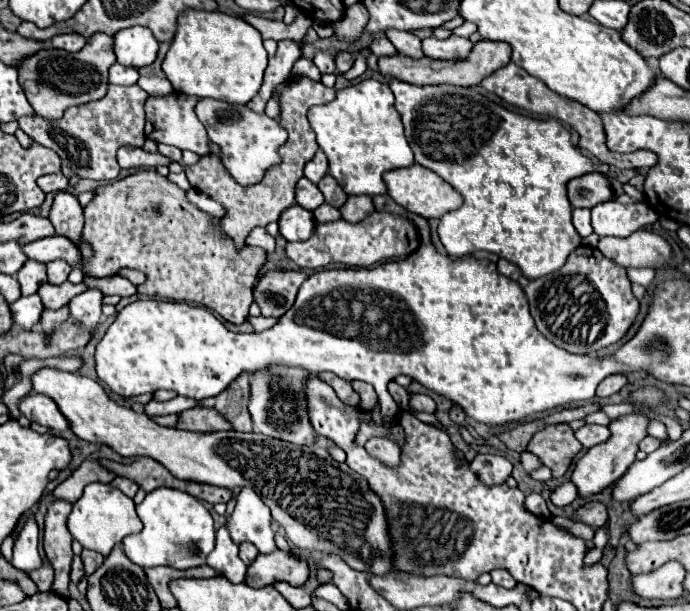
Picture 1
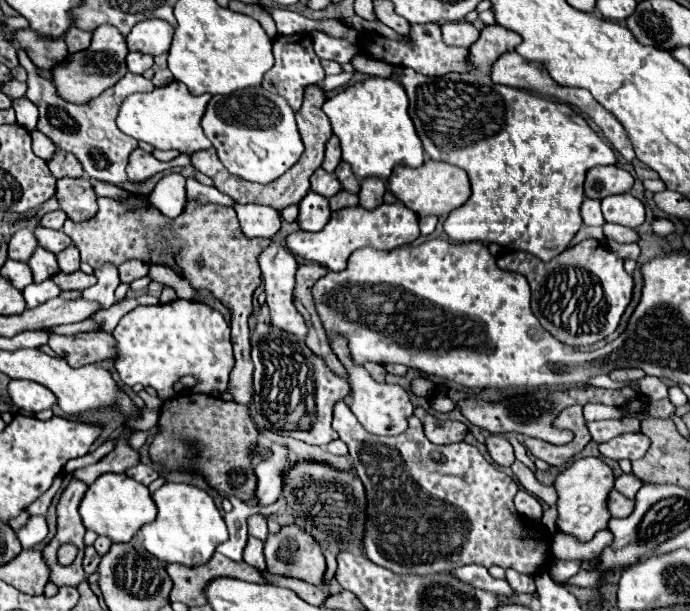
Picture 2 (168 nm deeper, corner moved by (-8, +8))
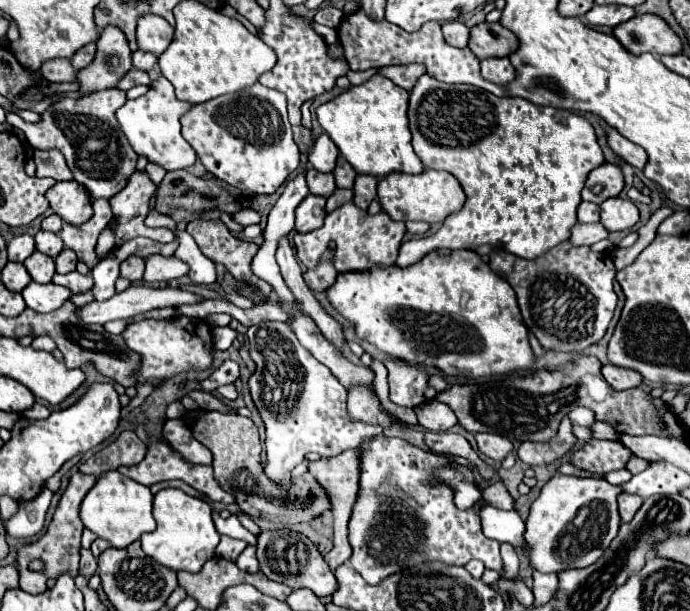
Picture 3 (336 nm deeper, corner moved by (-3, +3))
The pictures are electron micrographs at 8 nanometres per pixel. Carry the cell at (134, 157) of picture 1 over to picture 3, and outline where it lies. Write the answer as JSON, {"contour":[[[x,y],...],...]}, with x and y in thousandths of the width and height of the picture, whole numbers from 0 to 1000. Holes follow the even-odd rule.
{"contour":[[[196,283],[187,290],[187,300],[178,313],[158,326],[164,358],[158,372],[167,378],[167,401],[178,401],[181,394],[204,385],[225,391],[230,398],[248,398],[254,385],[242,373],[216,375],[210,372],[210,355],[216,349],[216,326],[225,313],[225,303],[213,290],[213,283]]]}

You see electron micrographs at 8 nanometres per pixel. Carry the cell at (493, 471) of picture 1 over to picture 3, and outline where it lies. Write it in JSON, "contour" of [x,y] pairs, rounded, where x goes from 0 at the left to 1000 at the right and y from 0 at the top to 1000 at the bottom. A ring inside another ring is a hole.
{"contour":[[[694,709],[694,712],[688,712],[688,718],[691,718],[694,738],[720,758],[726,758],[735,748],[735,741],[743,735],[743,728],[735,715],[726,715],[717,709]]]}

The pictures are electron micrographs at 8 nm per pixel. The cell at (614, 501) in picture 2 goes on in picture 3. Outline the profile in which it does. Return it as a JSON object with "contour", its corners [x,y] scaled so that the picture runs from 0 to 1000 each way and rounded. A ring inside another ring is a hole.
{"contour":[[[900,807],[894,813],[897,820],[897,840],[900,840],[900,853],[912,856],[917,849],[917,843],[926,836],[926,830],[932,827],[932,817],[926,810],[914,810],[914,807]]]}

